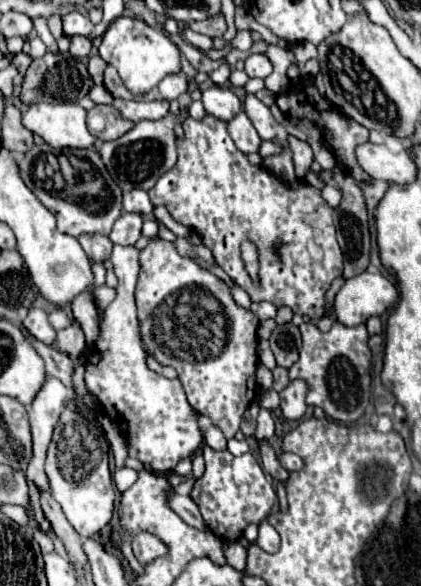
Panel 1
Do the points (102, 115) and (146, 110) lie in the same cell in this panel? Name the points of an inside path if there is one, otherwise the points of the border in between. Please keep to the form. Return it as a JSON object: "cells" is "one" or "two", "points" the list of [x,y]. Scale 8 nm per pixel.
{"cells":"two","points":[[112,105],[118,109],[122,118],[130,120],[135,125]]}

